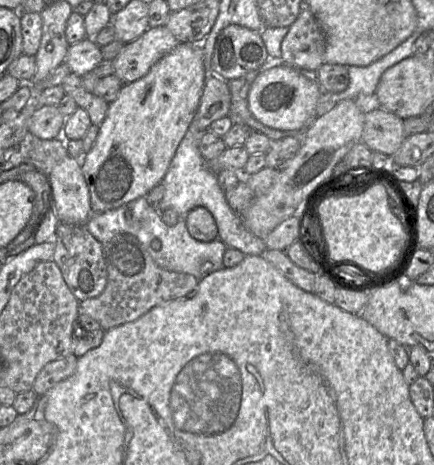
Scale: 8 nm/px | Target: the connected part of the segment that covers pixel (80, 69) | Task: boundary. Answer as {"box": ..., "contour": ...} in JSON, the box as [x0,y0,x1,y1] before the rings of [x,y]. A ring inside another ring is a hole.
{"box":[65,37,103,77],"contour":[[[86,37],[84,40],[69,46],[65,62],[72,73],[82,77],[92,72],[103,60],[101,48],[93,38]]]}

